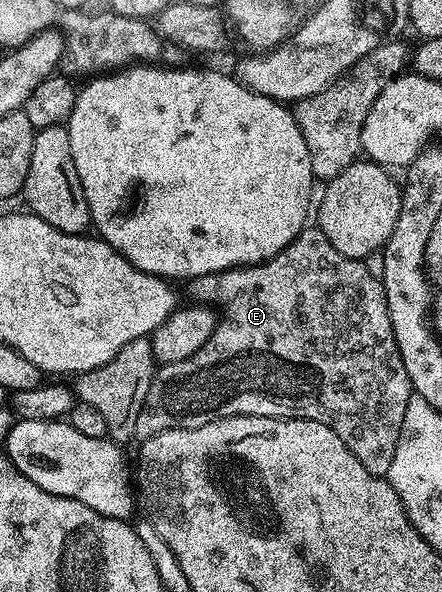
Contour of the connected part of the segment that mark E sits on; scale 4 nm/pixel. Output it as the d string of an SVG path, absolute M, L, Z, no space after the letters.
M304 228L274 258L260 262L257 266L240 266L237 270L221 270L208 276L196 276L185 283L186 294L191 303L213 308L220 317L214 323L214 331L209 340L188 360L179 363L168 363L154 375L154 382L148 388L145 404L140 408L140 416L136 416L134 438L145 440L165 430L176 428L200 428L200 424L208 424L217 418L232 416L260 416L261 418L307 418L320 420L320 424L328 424L340 440L373 474L389 475L392 468L392 456L396 456L396 444L400 440L400 428L404 424L404 408L408 408L411 396L408 372L404 372L404 360L396 348L396 336L392 336L392 320L388 320L388 304L384 300L382 279L372 276L362 260L344 256L344 252L336 252L332 248L328 236L317 228Z

